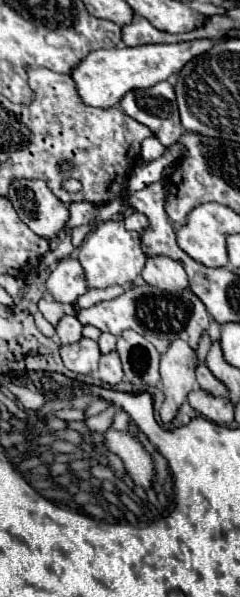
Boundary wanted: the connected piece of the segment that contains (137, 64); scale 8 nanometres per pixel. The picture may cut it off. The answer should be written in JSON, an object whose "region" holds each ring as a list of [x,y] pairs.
{"region":[[[194,40],[194,42],[180,42],[180,44],[148,44],[136,48],[124,46],[124,48],[98,50],[98,52],[90,52],[90,56],[82,60],[82,64],[74,70],[72,78],[86,106],[112,108],[120,104],[126,92],[152,88],[156,82],[168,80],[168,76],[180,72],[186,62],[206,52],[206,48],[210,48],[212,44],[214,40]]]}

